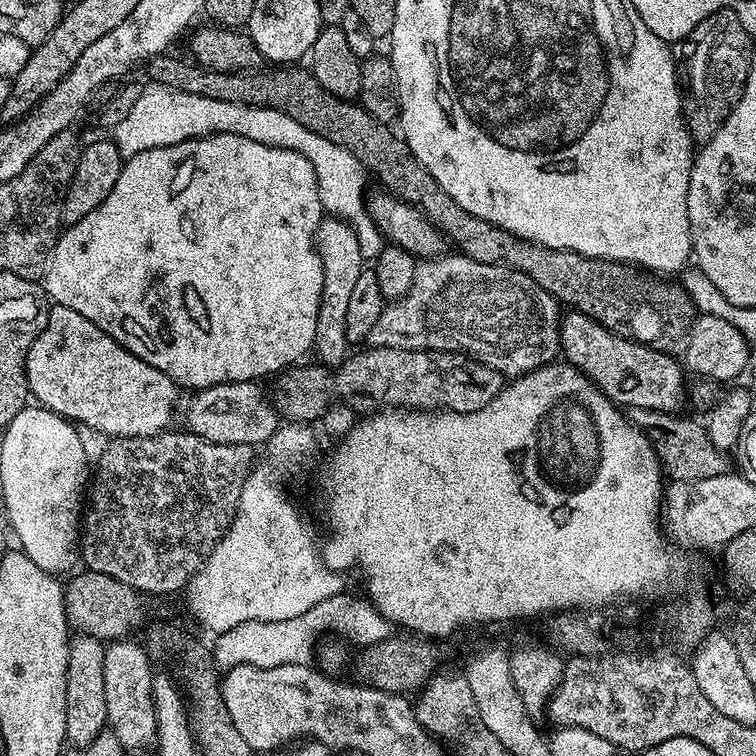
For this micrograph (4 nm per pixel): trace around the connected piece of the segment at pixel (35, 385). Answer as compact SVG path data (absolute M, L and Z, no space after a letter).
M51 305L48 325L34 338L24 365L31 399L77 425L102 431L109 438L158 435L173 427L177 384L162 370L150 366L150 362L142 362L142 358L130 354L130 350L114 342L110 334L98 330L90 318L82 318L78 310L70 310L70 306Z

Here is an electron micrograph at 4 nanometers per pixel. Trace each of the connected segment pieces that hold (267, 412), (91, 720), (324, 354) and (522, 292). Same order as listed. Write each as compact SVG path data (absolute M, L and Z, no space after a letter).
M247 380L215 384L201 388L188 404L187 431L212 443L237 443L246 446L263 446L275 434L282 423L282 417L273 406L263 383Z
M73 635L68 641L68 653L66 654L66 740L69 745L75 746L81 750L88 747L88 744L98 736L102 731L105 731L108 723L108 715L106 714L106 692L102 686L102 658L104 657L105 645L96 637L85 635Z
M325 218L320 221L320 228L316 232L316 253L320 256L324 273L322 298L318 306L314 356L321 365L339 366L350 355L350 345L346 338L346 310L354 286L358 283L358 274L365 267L366 258L360 253L356 229L345 221L335 218Z
M441 254L417 267L414 286L400 300L391 301L378 322L374 322L367 339L371 347L463 354L508 378L525 376L541 364L553 363L561 355L562 312L549 292L540 292L538 296L536 283L530 277L501 265L478 262L463 254L448 255Z

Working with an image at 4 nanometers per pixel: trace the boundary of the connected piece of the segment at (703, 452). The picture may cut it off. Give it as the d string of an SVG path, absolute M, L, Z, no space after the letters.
M633 408L630 419L652 444L656 456L660 459L661 469L669 472L672 480L697 480L698 478L714 478L718 474L729 471L730 460L723 451L718 450L708 437L708 429L696 420L683 420L680 414L670 412L651 412L645 408Z

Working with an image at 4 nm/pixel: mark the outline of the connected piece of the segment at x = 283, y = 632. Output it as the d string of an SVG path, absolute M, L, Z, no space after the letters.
M343 592L318 602L318 606L310 606L310 610L306 610L304 614L298 614L298 618L286 618L282 622L258 622L257 620L242 622L215 637L215 663L224 670L239 664L249 664L259 668L308 664L314 656L316 636L323 637L325 634L331 634L346 639L353 645L356 643L359 647L377 644L388 639L392 634L392 625L382 618L371 600L363 595L360 596Z

